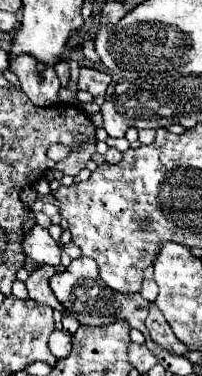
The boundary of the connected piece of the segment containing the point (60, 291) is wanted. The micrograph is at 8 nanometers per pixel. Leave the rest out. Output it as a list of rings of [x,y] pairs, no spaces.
[[[86,256],[74,258],[72,264],[64,272],[50,278],[50,288],[52,288],[54,296],[62,302],[66,312],[70,316],[74,316],[80,324],[104,324],[104,318],[106,320],[124,318],[124,320],[130,322],[132,328],[142,330],[142,334],[146,336],[146,344],[150,342],[146,326],[144,326],[150,302],[144,300],[140,294],[114,294],[114,290],[110,290],[102,282],[102,278],[98,274],[98,266],[96,266],[94,260],[90,260]]]

